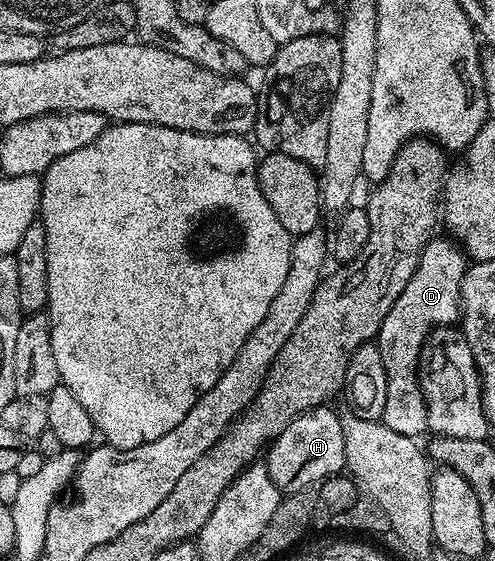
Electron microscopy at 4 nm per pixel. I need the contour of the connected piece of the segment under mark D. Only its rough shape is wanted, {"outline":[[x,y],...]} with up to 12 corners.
{"outline":[[429,241],[375,341],[382,424],[428,429],[419,369],[434,329],[456,325],[467,257]]}

